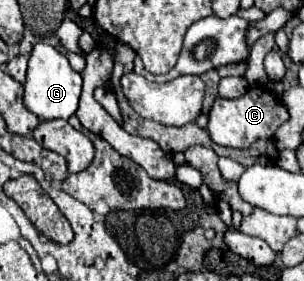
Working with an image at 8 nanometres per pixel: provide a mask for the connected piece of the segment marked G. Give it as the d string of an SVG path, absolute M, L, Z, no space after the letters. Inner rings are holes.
M36 43L28 59L28 75L24 83L24 105L42 121L68 119L76 113L76 105L82 91L82 77L76 73L68 59L46 43Z

